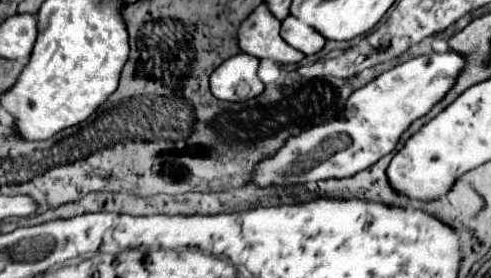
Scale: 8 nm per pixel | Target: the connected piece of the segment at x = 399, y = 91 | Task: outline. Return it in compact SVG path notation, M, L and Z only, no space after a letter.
M447 49L413 57L381 73L369 85L357 89L349 97L341 117L311 127L297 137L291 137L275 157L261 161L253 175L253 181L263 187L271 183L293 185L331 177L343 179L371 167L375 161L395 149L401 133L415 119L429 113L429 109L451 91L465 63L467 59L463 53Z

